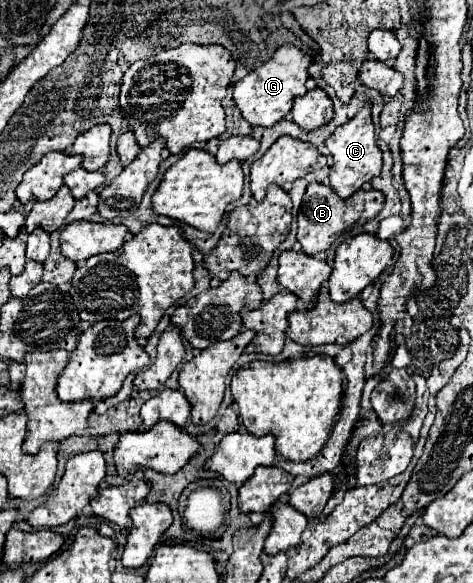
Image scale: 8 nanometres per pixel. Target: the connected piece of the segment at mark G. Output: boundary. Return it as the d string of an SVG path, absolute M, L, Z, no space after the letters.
M284 45L278 47L276 53L272 55L270 61L266 61L262 67L256 71L248 73L244 79L234 83L234 103L240 109L242 117L250 125L262 125L262 127L272 127L280 119L284 119L290 109L294 97L300 97L306 93L306 79L308 79L308 67L312 63L312 57L296 49L294 45Z

